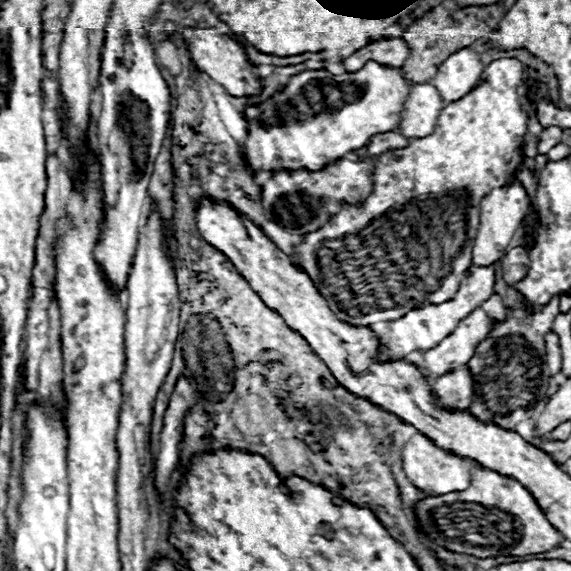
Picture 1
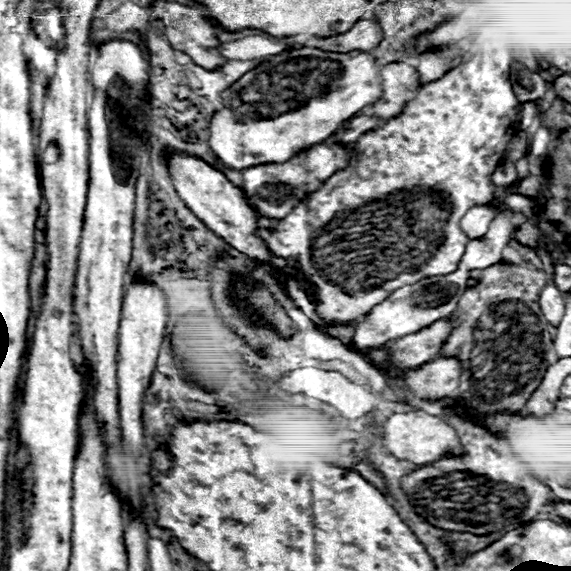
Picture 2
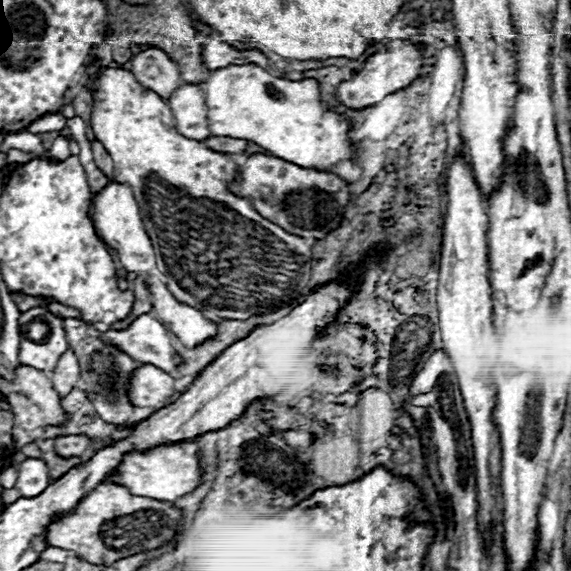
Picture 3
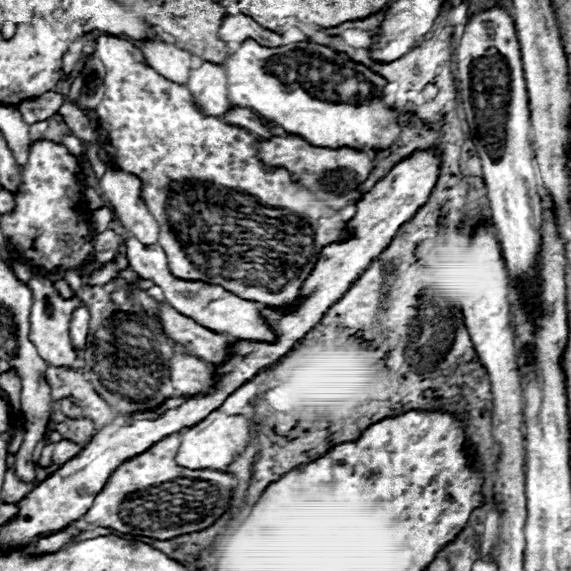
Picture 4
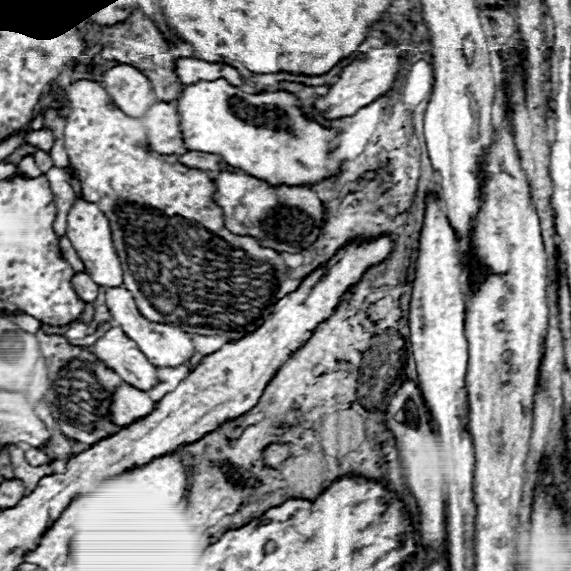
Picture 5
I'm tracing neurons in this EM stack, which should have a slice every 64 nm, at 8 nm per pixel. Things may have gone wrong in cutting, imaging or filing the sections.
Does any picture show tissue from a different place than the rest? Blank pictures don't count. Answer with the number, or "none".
none

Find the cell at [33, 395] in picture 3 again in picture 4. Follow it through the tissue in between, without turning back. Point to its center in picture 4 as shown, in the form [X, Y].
[66, 383]

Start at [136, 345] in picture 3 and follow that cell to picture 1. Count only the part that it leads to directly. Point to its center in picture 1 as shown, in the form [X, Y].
[451, 352]

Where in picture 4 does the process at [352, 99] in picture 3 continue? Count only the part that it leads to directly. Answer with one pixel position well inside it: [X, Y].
[410, 18]

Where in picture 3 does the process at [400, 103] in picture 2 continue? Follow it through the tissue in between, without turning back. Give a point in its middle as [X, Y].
[189, 105]

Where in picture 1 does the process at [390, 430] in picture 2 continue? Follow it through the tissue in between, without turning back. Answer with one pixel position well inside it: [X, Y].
[440, 472]

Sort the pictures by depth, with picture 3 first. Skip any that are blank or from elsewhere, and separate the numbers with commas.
3, 5, 1, 4, 2

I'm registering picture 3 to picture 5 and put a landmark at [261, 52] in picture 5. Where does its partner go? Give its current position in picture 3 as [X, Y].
[293, 38]

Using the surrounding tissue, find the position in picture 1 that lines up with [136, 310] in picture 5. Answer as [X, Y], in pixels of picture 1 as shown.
[456, 289]

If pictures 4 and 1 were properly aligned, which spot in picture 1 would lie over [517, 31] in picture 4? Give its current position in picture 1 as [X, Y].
[103, 69]

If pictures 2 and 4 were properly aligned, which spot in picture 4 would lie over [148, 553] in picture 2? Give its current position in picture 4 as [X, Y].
[502, 531]

